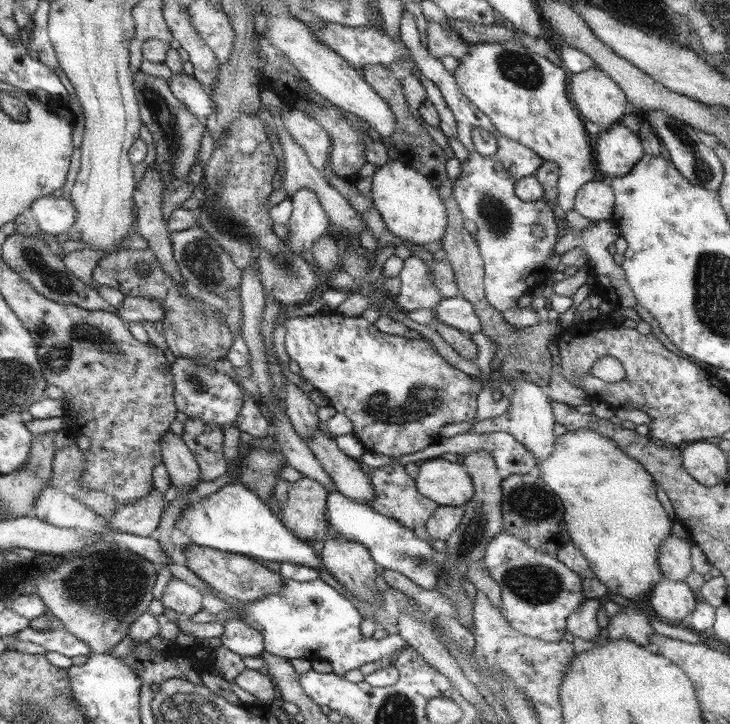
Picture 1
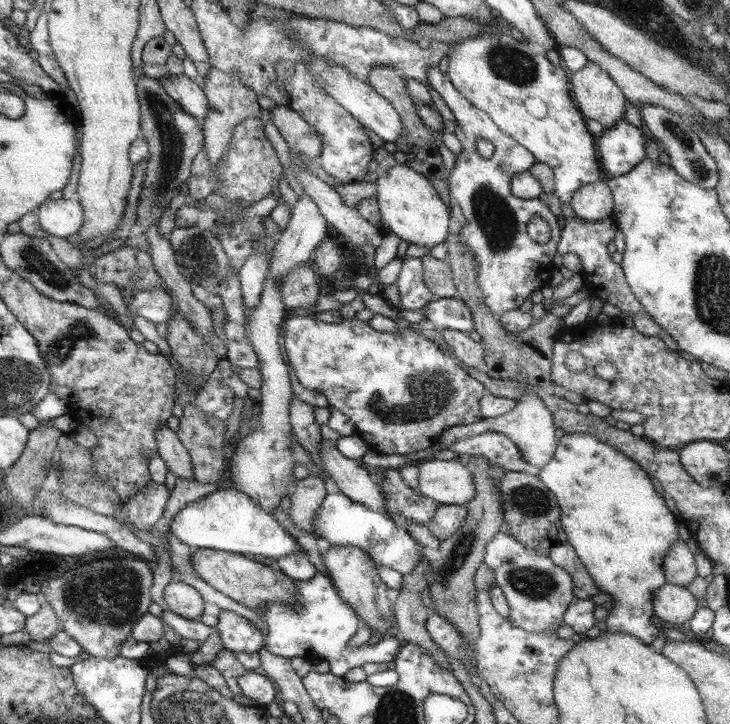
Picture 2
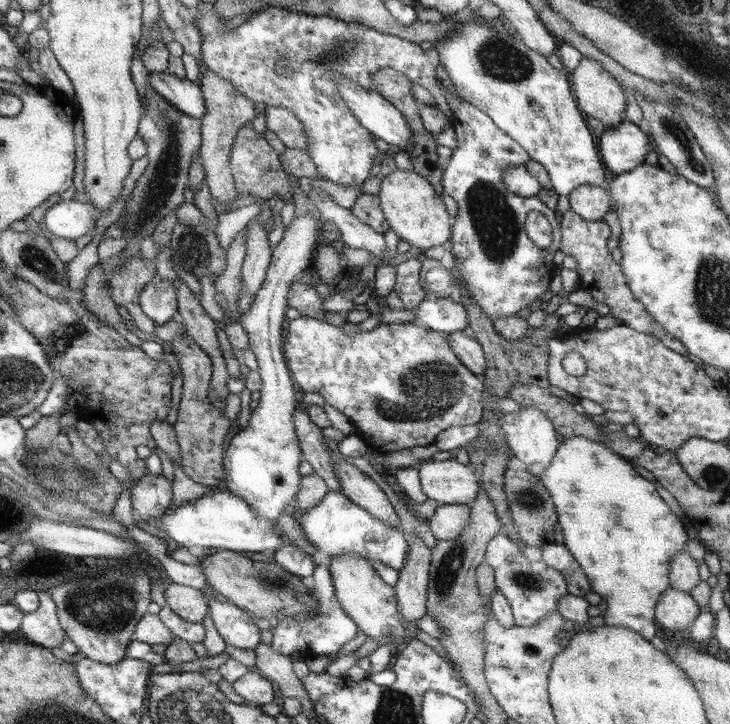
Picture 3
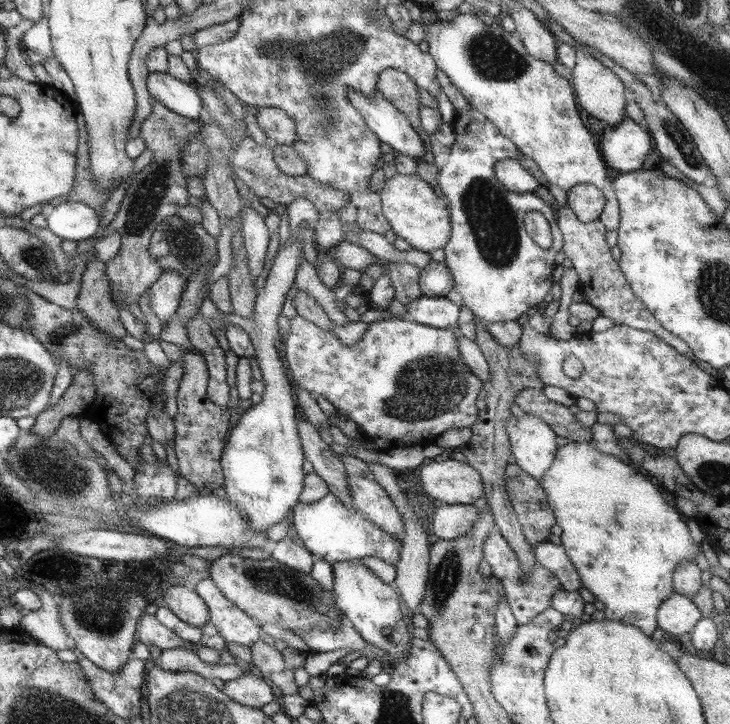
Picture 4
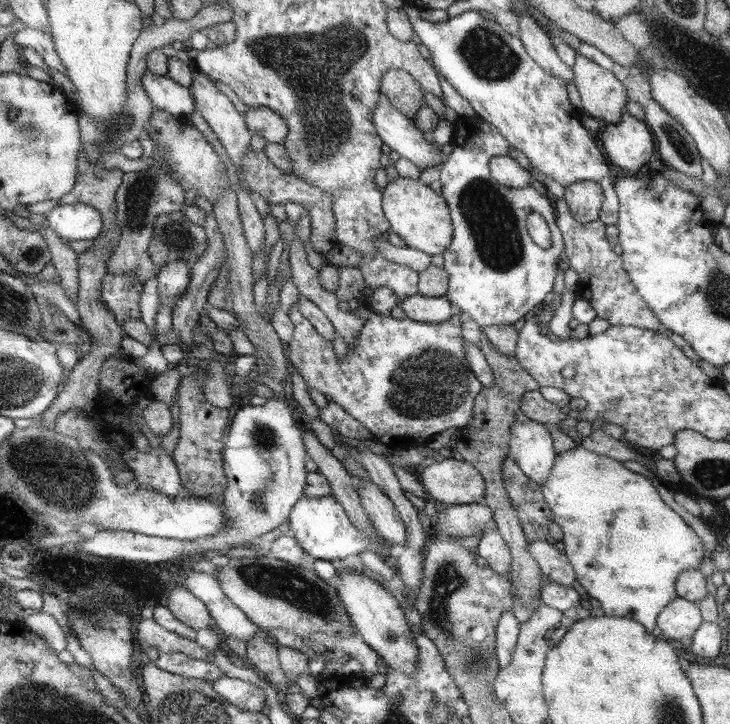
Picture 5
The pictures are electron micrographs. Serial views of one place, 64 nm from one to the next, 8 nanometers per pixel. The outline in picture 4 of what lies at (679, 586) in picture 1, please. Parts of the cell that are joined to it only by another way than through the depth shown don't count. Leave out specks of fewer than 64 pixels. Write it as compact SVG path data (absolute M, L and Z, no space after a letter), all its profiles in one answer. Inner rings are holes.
M673 592L669 598L665 598L657 608L657 626L659 634L669 632L675 636L681 636L683 632L689 632L695 628L697 620L701 620L701 610L693 604L691 598Z

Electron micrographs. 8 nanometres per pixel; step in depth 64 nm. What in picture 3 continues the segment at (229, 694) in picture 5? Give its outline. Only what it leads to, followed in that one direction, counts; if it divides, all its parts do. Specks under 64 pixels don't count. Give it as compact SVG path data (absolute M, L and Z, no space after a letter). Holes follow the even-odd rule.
M249 670L245 676L235 680L233 682L233 692L237 696L241 696L253 708L261 708L263 704L269 704L275 698L273 684L255 670Z

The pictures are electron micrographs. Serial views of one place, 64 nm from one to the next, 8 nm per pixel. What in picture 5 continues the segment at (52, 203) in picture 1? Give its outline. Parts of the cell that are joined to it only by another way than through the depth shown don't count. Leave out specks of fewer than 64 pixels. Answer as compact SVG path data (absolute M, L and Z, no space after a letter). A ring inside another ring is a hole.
M63 204L49 210L47 228L61 240L91 240L103 234L103 218L87 204Z

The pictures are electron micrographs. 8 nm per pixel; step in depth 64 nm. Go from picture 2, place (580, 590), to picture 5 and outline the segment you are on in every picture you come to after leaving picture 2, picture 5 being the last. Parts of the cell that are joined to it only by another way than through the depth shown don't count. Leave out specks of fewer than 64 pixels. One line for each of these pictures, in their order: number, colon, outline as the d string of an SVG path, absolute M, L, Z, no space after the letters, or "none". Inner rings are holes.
3: M547 544L547 546L543 546L541 548L541 558L543 558L543 564L559 570L565 576L569 594L585 598L591 592L589 580L587 580L585 572L581 570L581 564L575 564L573 556L569 554L569 550L563 544Z
4: M543 542L543 544L535 546L535 556L537 556L537 564L545 566L551 574L555 574L559 578L563 590L579 592L581 588L585 588L581 584L581 578L579 578L575 566L569 562L569 558L565 556L565 550L559 544Z
5: M529 542L527 554L533 558L535 564L539 564L541 572L547 574L555 584L561 584L565 588L573 588L575 570L567 562L567 558L549 542Z

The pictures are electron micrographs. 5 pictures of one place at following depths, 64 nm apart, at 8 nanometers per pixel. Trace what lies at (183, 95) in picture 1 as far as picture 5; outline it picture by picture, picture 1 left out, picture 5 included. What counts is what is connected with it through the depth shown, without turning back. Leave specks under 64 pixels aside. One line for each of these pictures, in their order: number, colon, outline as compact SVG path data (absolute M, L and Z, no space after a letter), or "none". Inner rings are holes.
2: M185 74L181 76L167 76L167 78L159 78L157 80L159 86L163 86L163 90L181 104L181 108L195 116L197 120L203 120L207 114L209 114L209 100L207 100L207 94L203 92L203 88L195 82L195 80L189 80Z
3: M151 72L149 86L153 90L157 90L157 94L167 98L167 102L171 102L179 112L183 112L187 116L193 116L193 118L201 120L203 114L207 112L203 90L195 82L179 80L175 76L171 76L171 74Z
4: M149 72L147 90L151 92L153 98L157 98L163 106L167 106L179 116L193 120L203 116L203 100L197 86L193 86L193 82L185 84L175 80L175 76Z
5: M147 70L143 86L153 106L171 114L173 118L175 116L189 118L193 112L197 112L193 92L183 84L177 84L175 80L171 80L171 76L157 76Z

